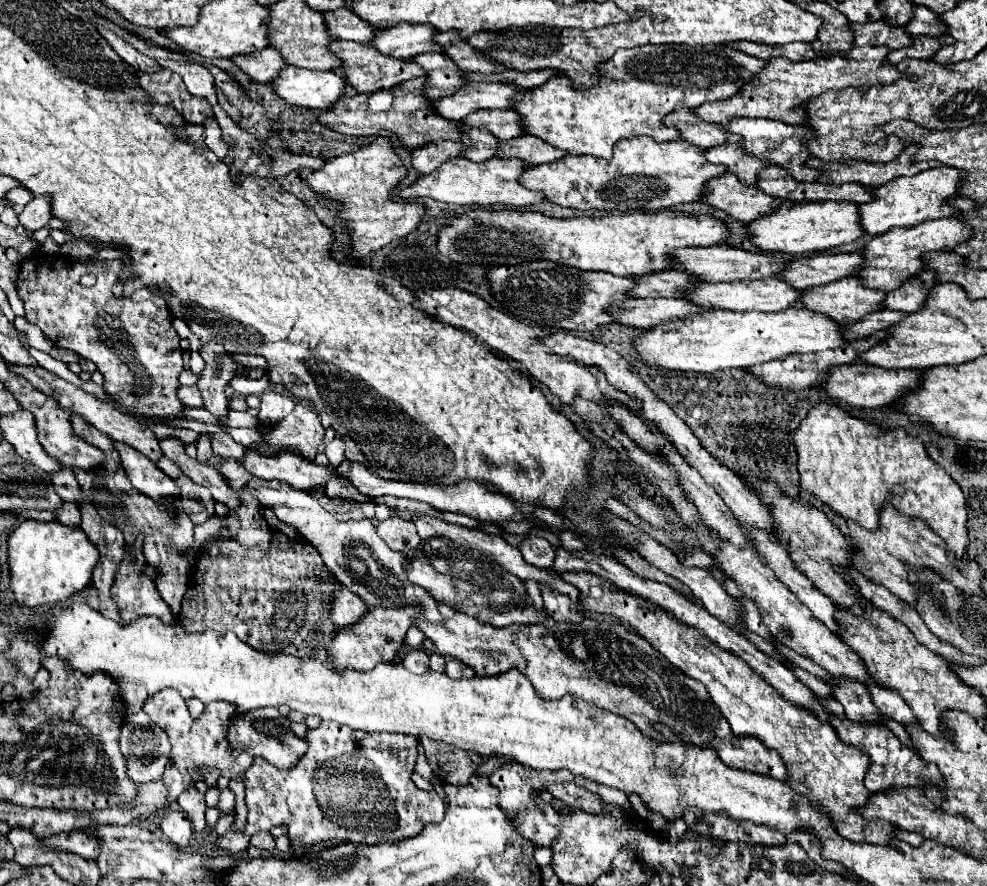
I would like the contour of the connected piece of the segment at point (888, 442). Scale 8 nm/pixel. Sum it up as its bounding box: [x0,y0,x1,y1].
[794,402,968,560]

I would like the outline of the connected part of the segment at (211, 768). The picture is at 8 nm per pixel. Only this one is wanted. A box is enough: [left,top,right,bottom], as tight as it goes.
[144,689,254,804]

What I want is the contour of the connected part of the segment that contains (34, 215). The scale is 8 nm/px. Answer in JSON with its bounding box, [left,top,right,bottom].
[18,198,52,232]

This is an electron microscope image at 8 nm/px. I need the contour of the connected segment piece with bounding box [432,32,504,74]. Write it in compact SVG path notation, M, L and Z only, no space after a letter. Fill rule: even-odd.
M436 32L432 36L432 40L464 72L482 72L482 74L504 72L504 66L492 66L492 62L488 62L488 58L480 58L480 54L470 50L468 42L456 32Z

